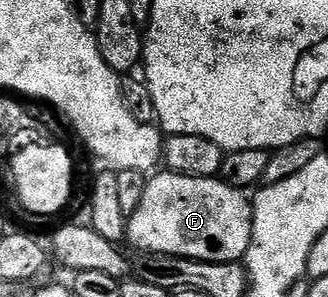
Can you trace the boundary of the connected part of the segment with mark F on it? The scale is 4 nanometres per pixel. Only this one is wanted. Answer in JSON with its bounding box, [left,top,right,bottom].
[128,171,254,262]

